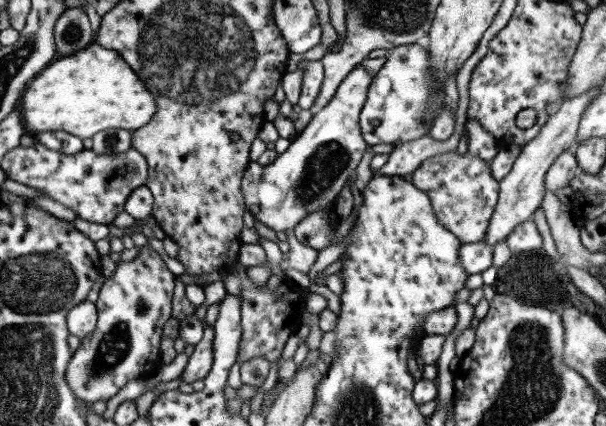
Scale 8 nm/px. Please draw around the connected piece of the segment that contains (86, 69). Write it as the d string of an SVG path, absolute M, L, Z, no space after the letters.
M94 41L69 57L56 57L33 77L18 99L17 105L21 106L21 118L27 134L33 136L40 131L63 131L87 139L107 127L139 129L141 125L147 125L157 108L143 83L127 65L115 51L104 49Z

